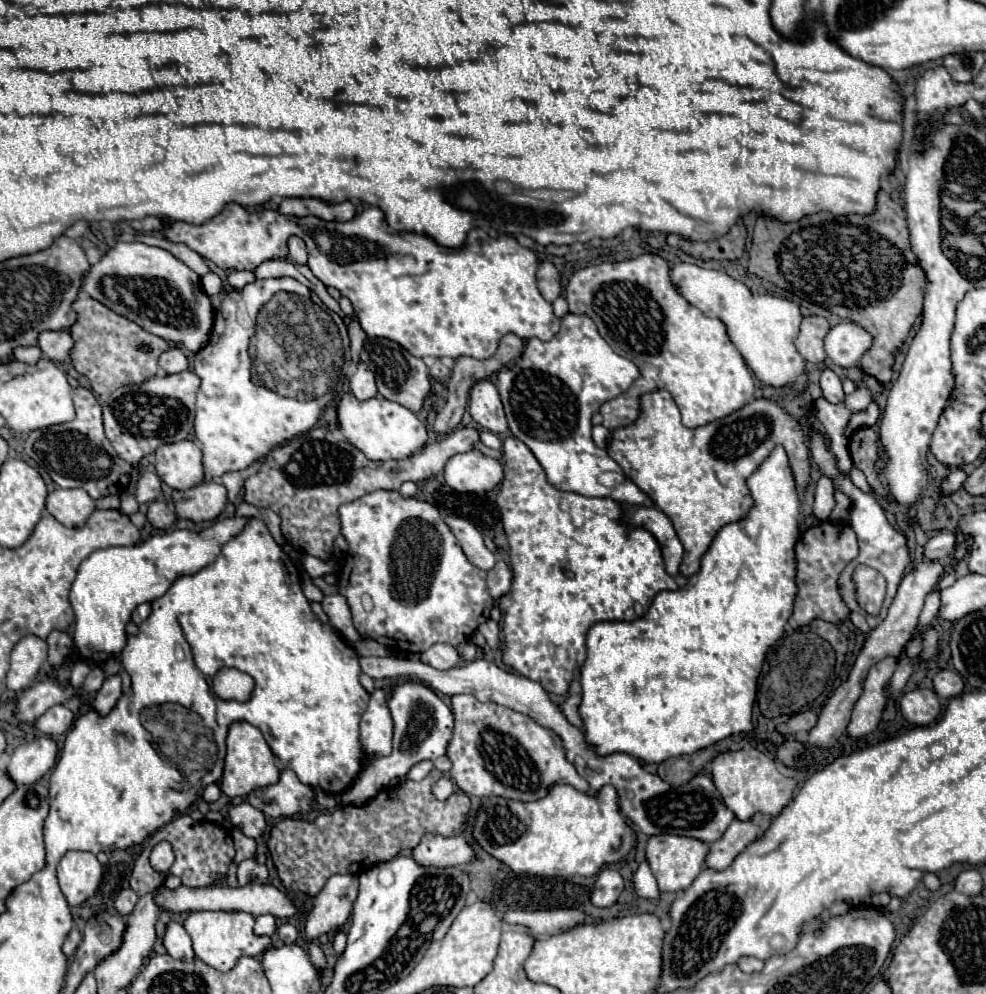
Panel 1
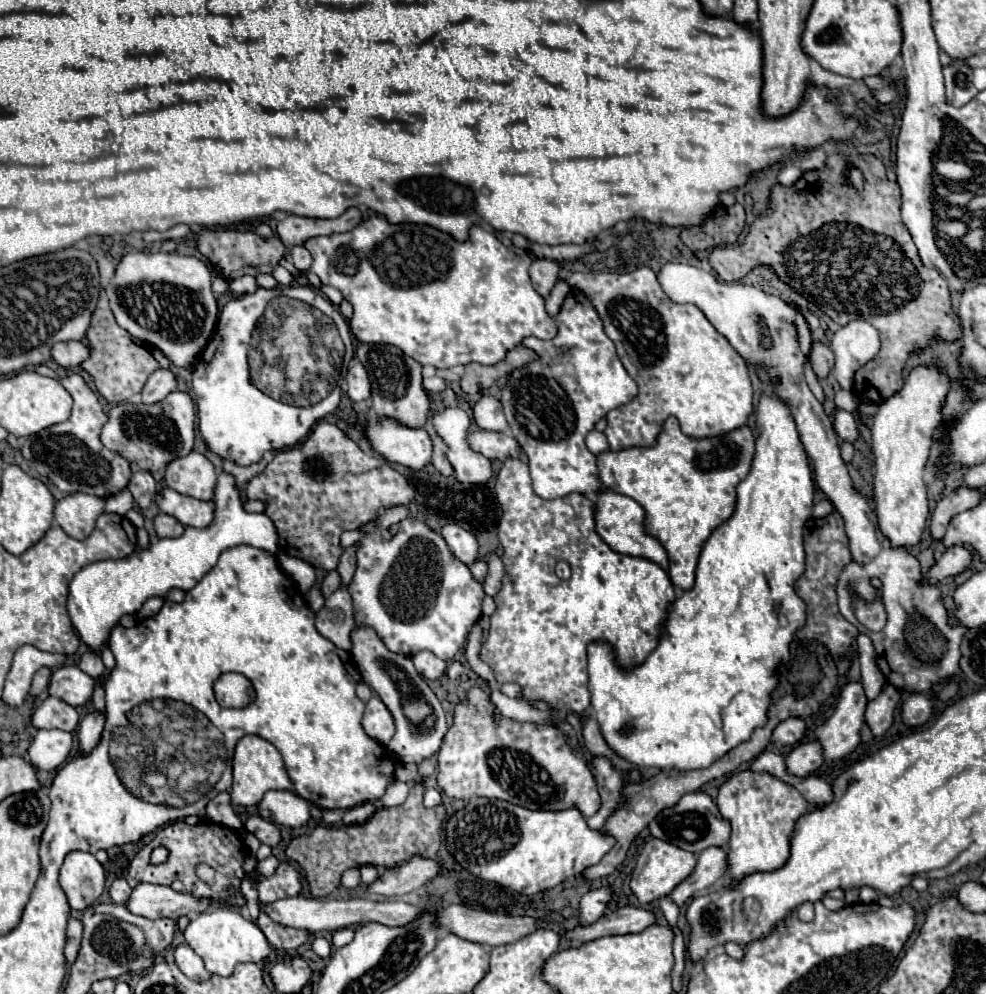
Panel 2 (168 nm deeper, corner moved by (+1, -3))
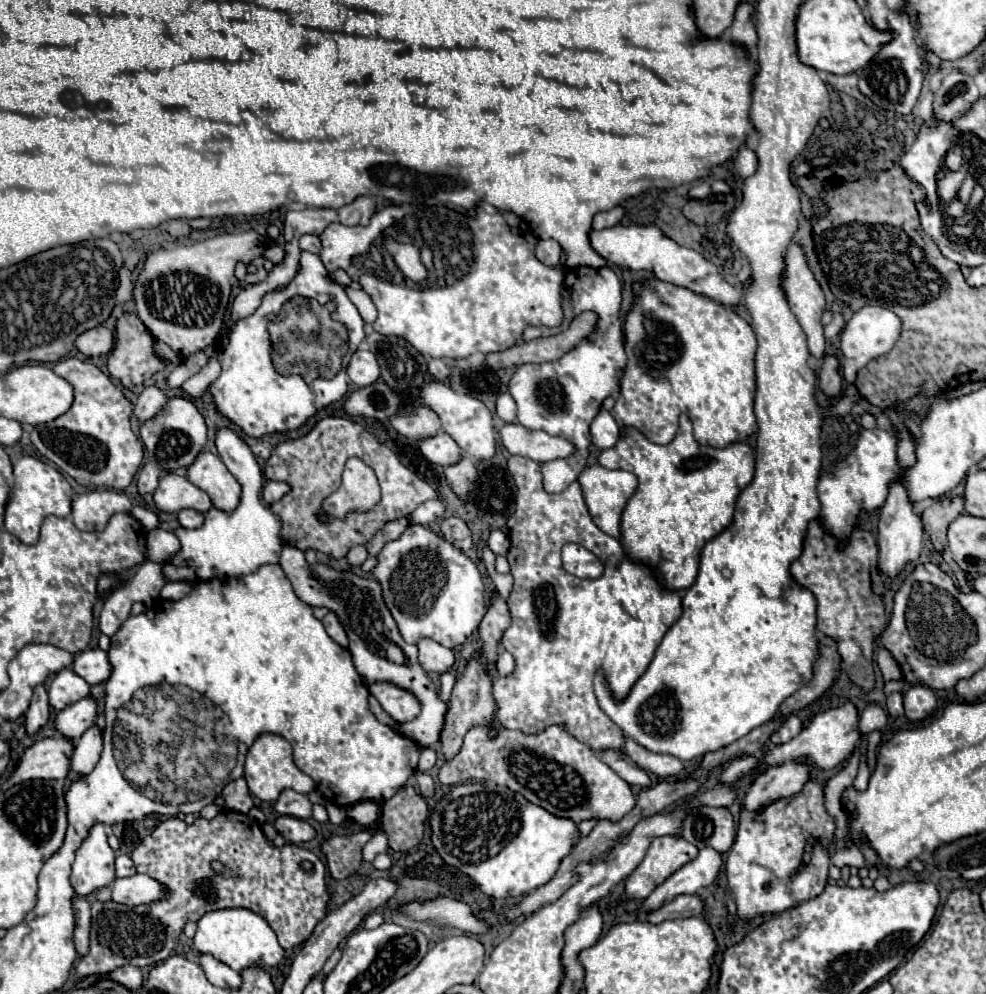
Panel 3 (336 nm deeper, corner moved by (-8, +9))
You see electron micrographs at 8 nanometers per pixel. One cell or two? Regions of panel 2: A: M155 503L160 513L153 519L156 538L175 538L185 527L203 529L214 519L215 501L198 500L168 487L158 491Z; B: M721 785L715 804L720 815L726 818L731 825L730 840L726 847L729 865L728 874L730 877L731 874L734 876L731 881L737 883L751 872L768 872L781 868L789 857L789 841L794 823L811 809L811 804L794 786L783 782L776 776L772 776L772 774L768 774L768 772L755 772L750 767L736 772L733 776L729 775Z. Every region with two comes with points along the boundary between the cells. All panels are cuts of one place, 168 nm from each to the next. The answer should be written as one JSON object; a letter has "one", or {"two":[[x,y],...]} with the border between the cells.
{"A":{"two":[[161,512],[173,515],[184,527]]},"B":"one"}

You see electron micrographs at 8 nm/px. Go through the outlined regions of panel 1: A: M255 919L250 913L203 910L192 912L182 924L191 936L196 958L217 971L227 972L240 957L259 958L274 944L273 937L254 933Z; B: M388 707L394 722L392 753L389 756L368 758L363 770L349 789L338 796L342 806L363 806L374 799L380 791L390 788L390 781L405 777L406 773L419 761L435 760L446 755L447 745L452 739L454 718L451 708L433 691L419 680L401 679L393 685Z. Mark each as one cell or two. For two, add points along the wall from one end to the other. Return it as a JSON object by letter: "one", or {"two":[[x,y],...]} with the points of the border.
{"A":"one","B":"one"}

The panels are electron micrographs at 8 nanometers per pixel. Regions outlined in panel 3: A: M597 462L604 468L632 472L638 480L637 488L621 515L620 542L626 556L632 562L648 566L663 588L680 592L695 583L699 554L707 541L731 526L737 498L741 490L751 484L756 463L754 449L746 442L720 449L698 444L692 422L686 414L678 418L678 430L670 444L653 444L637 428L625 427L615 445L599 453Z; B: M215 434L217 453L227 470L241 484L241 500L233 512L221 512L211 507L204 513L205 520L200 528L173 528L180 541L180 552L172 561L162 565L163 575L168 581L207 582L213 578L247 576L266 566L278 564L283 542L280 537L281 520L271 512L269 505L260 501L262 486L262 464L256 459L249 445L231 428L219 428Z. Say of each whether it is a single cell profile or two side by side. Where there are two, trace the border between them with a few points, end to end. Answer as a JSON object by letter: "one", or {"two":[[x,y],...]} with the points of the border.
{"A":"one","B":"one"}

